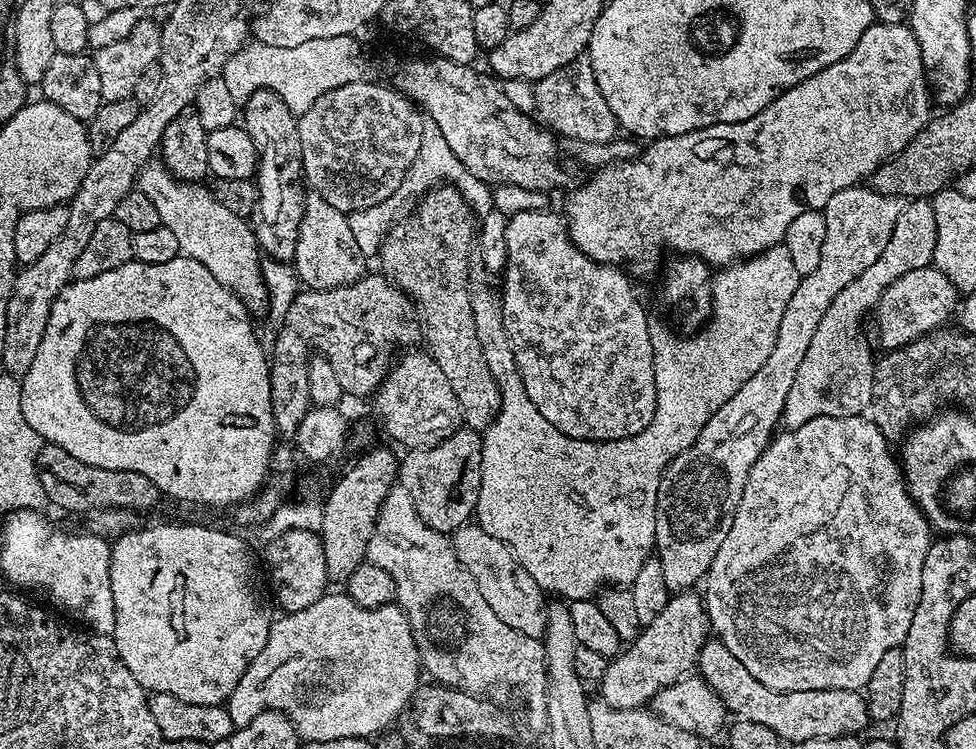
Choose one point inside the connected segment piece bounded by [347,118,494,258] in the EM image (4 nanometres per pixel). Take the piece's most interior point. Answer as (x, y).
(435, 164)

